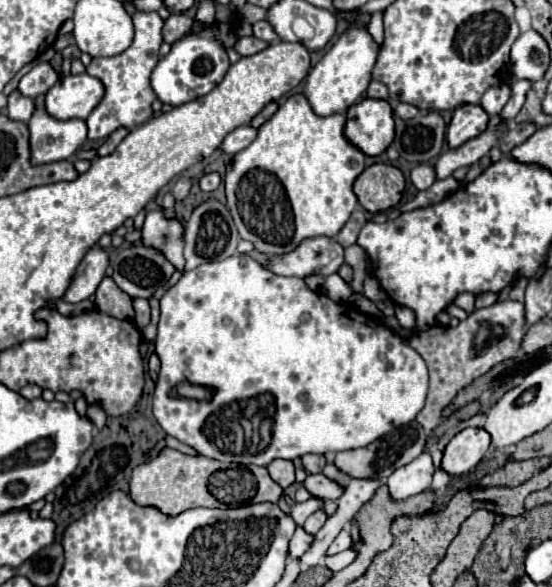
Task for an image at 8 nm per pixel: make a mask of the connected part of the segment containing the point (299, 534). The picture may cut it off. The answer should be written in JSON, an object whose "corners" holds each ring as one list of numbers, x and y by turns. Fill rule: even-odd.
{"corners":[[298,526,298,530,294,532,292,540,290,540,290,558,300,558,312,544,314,536,308,534,302,526]]}

